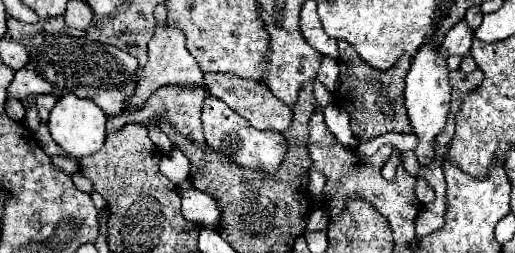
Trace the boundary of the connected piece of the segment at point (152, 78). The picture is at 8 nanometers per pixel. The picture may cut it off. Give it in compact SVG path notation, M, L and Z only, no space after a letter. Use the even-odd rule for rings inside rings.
M168 25L156 27L156 33L154 33L154 37L148 43L148 63L146 63L146 67L140 73L140 81L138 81L136 93L128 101L128 109L142 107L146 103L146 99L158 87L164 87L164 85L186 85L188 89L190 87L202 87L202 89L206 89L204 75L202 75L200 67L196 65L196 59L188 53L184 41L186 39L184 39L184 33L180 29L172 29Z

